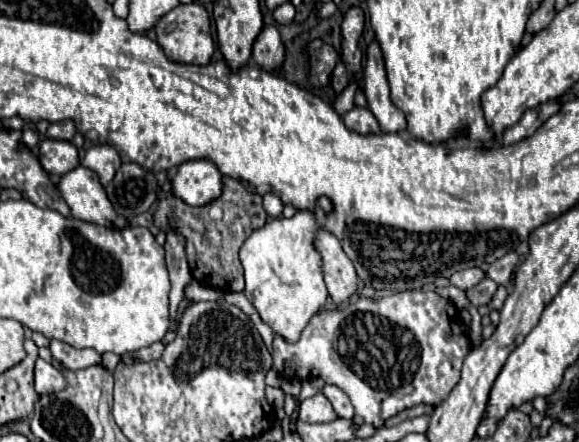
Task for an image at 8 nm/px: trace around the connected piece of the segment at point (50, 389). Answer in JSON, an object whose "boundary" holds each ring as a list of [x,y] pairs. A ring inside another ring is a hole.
{"boundary":[[[38,357],[36,367],[34,367],[34,387],[36,387],[38,395],[56,393],[66,387],[66,379],[62,377],[62,373],[58,369],[54,369],[50,363],[46,363],[44,359]]]}

